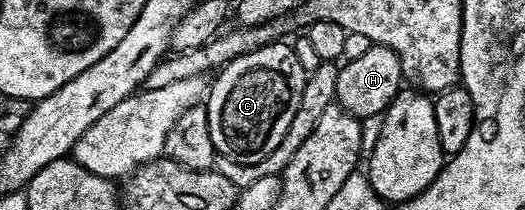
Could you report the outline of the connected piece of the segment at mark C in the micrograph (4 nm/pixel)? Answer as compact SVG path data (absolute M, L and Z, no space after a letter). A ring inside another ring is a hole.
M273 42L234 57L215 73L206 97L210 142L219 155L239 164L262 162L286 138L302 102L306 73L292 44Z

